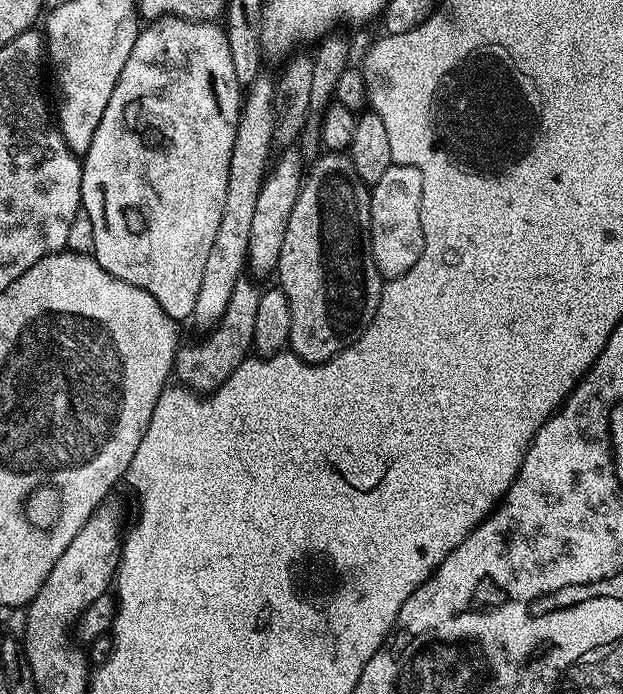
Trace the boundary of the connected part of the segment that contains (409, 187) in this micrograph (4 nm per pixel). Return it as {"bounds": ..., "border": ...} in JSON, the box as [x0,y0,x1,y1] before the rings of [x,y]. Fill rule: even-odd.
{"bounds":[371,164,425,281],"border":[[[392,164],[371,187],[371,252],[375,268],[385,281],[410,270],[425,248],[422,233],[422,172],[405,164]]]}

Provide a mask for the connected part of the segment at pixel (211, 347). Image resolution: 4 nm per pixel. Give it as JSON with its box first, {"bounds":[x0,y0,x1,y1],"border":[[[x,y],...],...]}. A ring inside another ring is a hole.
{"bounds":[174,278,261,394],"border":[[[241,278],[234,286],[234,292],[230,294],[229,305],[226,312],[211,330],[201,340],[193,344],[181,343],[176,349],[176,362],[174,376],[177,381],[183,382],[191,391],[201,394],[212,392],[230,376],[234,370],[246,359],[249,359],[253,351],[252,339],[254,338],[254,318],[258,315],[258,298],[261,285],[254,281]]]}

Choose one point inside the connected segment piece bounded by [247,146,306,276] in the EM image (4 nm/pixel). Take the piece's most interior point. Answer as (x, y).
(281, 186)

